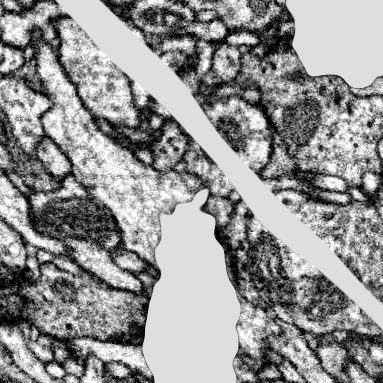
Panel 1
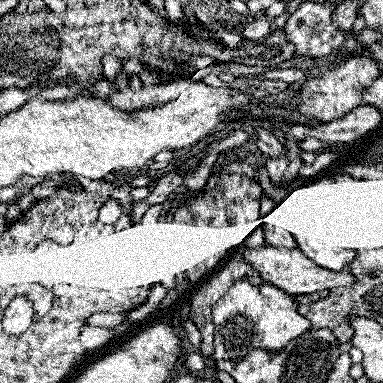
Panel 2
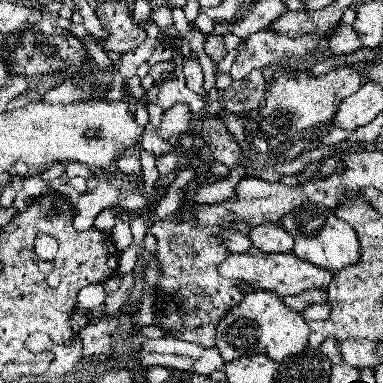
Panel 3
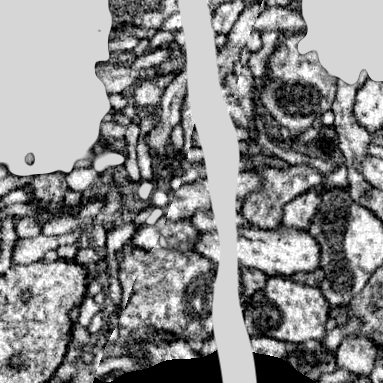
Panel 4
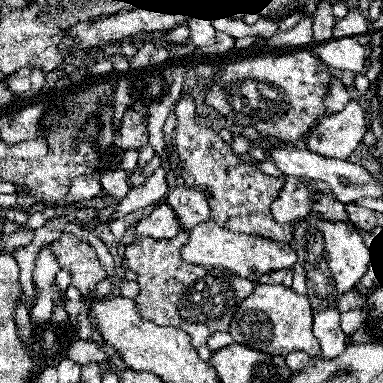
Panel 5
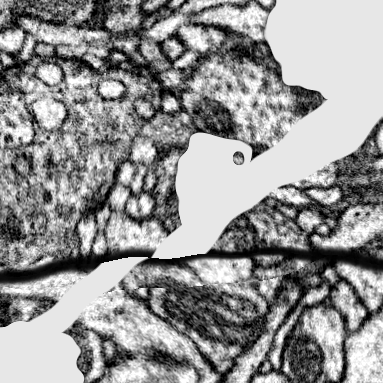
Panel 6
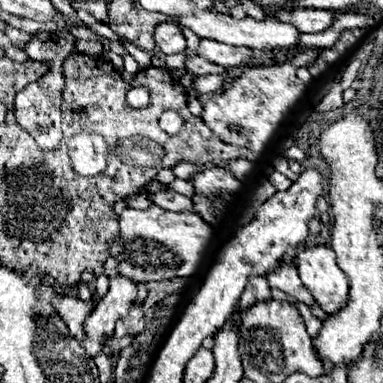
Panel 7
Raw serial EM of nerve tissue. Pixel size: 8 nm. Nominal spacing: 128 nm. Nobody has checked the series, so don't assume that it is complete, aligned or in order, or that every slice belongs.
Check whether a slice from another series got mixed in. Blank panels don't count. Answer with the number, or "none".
1

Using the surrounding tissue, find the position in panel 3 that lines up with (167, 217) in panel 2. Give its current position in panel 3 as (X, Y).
(152, 238)

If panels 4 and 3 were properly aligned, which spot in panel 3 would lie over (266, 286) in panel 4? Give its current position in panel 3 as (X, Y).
(250, 303)

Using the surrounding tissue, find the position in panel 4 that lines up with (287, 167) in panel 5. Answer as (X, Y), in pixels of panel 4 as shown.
(312, 163)

